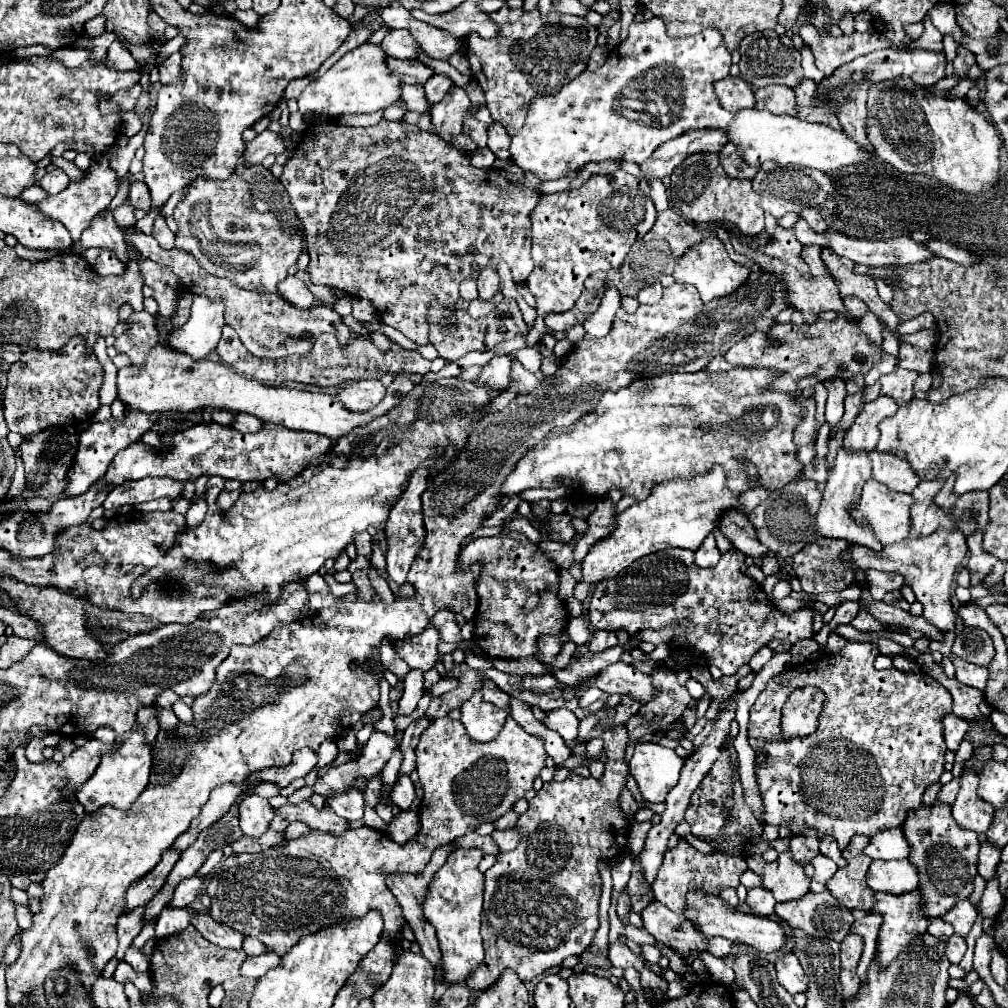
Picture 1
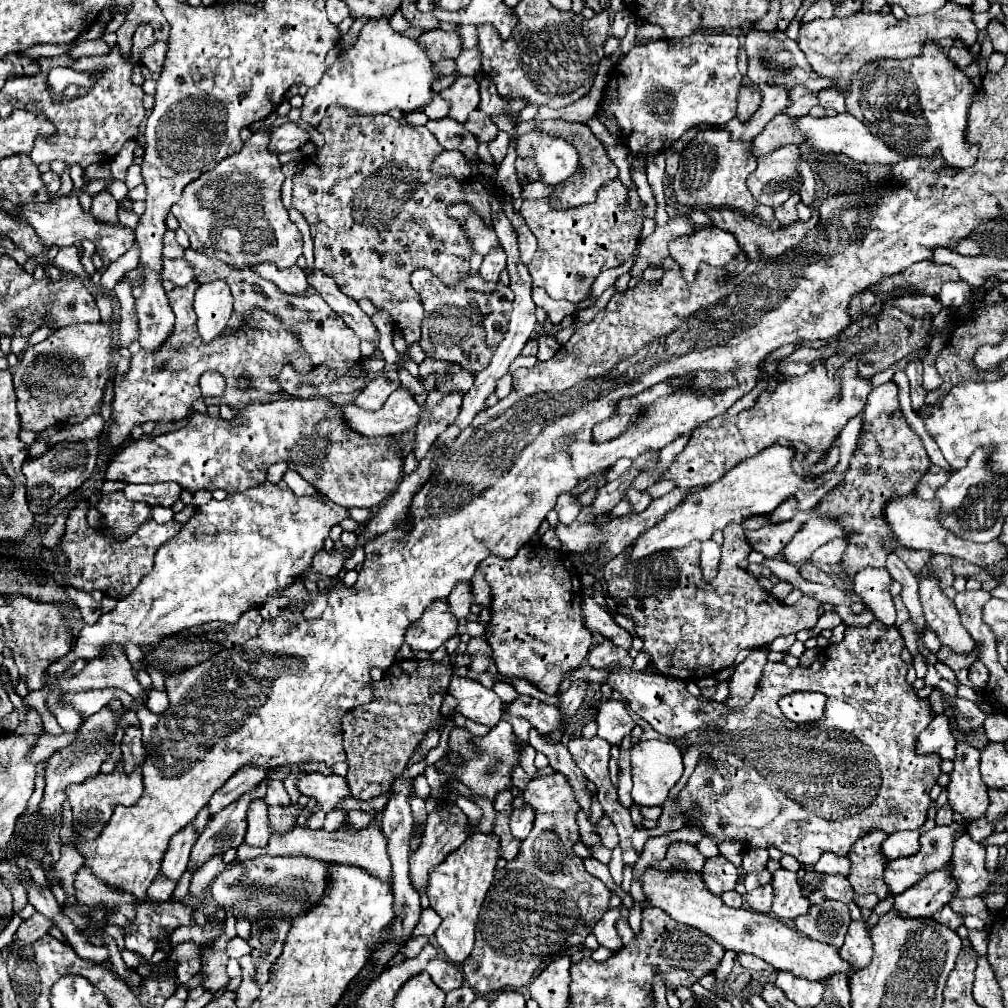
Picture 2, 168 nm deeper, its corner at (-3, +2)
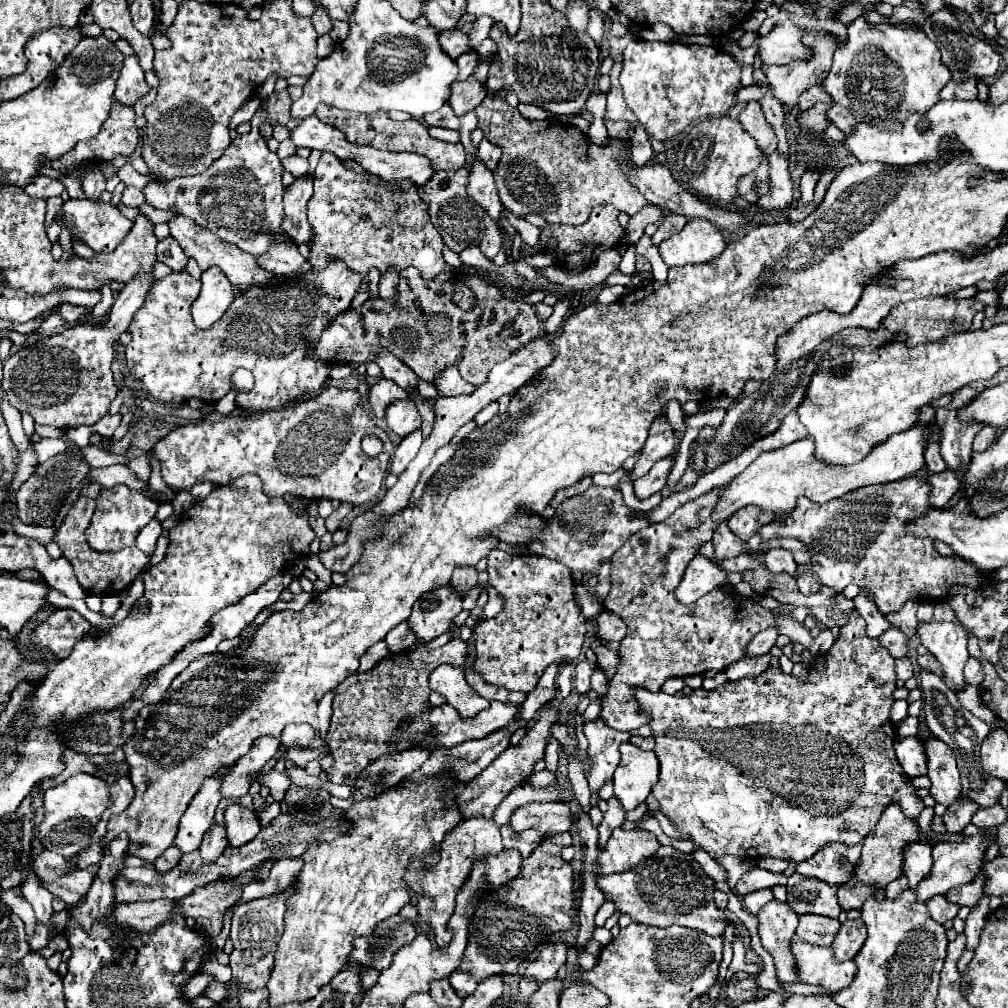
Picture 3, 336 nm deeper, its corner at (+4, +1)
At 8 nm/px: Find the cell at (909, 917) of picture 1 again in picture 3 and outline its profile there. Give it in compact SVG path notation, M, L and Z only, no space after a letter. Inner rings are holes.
M976 834L976 836L964 836L962 840L958 842L940 842L932 848L932 858L934 858L934 866L932 866L932 874L922 880L918 884L918 890L916 890L916 896L920 902L928 902L932 896L946 896L950 888L954 886L962 886L962 884L968 884L974 880L976 872L978 872L978 866L982 864L982 858L984 858L984 852L988 850L988 846L992 844L994 840L986 834Z

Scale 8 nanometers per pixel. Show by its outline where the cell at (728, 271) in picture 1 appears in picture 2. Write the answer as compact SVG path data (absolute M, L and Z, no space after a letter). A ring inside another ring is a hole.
M703 227L697 229L693 235L685 235L671 241L669 253L673 261L681 265L685 281L697 279L697 269L701 263L721 267L733 261L733 257L741 257L741 249L735 237L717 227Z

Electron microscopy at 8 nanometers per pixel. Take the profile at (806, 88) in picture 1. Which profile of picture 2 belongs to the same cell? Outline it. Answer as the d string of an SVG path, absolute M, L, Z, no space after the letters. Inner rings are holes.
M823 89L817 93L819 105L825 109L835 109L837 113L845 113L845 97L841 93L835 93L833 89Z

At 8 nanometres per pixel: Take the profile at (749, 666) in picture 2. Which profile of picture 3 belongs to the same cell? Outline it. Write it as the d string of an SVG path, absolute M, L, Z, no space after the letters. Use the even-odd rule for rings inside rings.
M766 628L764 632L760 632L750 644L748 644L748 656L762 656L768 654L768 650L776 644L778 638L778 628Z

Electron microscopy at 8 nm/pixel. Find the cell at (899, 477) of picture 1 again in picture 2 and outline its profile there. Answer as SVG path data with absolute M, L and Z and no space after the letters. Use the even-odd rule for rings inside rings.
M931 465L931 467L927 469L927 473L921 477L919 485L915 487L915 495L917 495L917 497L923 497L923 499L933 499L935 489L937 489L941 483L945 483L947 479L949 479L949 473L947 473L947 471L943 471L943 469L937 467L937 465Z

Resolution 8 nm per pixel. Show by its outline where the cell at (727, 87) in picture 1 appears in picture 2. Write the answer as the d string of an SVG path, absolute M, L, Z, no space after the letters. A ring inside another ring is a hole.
M743 85L737 97L737 117L741 121L747 121L757 111L759 105L761 105L761 93L757 85Z

